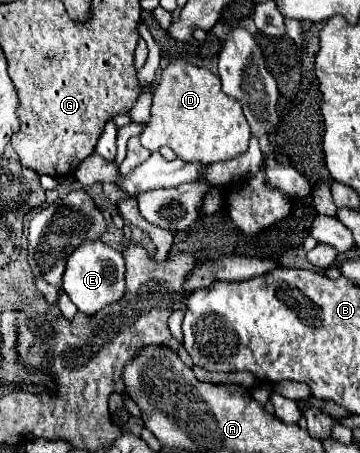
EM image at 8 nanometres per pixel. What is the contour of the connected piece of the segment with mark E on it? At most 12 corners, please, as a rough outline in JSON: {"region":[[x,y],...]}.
{"region":[[101,239],[71,253],[63,289],[93,315],[125,293],[123,257]]}

